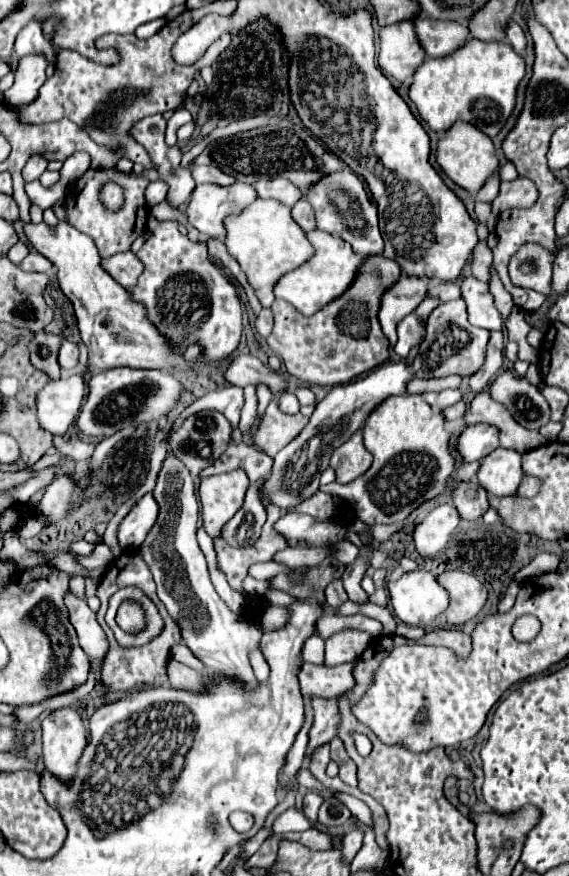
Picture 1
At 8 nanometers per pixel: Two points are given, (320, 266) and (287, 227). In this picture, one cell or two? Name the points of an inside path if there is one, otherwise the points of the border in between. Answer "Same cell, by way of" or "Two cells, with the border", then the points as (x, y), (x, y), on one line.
Two cells, with the border (290, 273), (293, 269), (303, 265), (303, 263), (309, 262), (313, 255), (316, 255), (316, 249), (307, 239), (306, 232)

